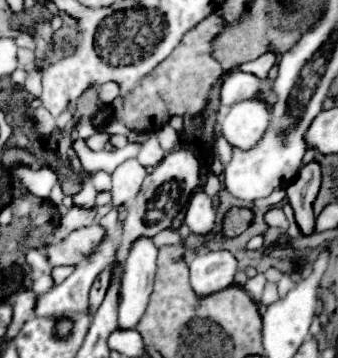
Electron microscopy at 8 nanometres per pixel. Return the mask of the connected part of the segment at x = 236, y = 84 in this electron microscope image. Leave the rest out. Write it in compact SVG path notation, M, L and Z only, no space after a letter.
M237 69L229 71L221 85L221 103L233 105L237 101L243 101L245 97L261 97L263 101L273 105L273 91L267 81L265 85L261 85L261 79L257 79L255 75L241 73Z

